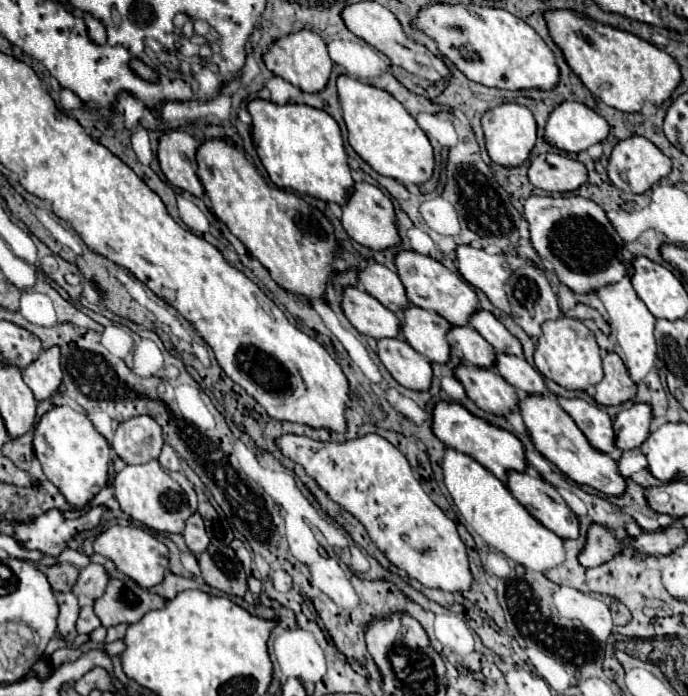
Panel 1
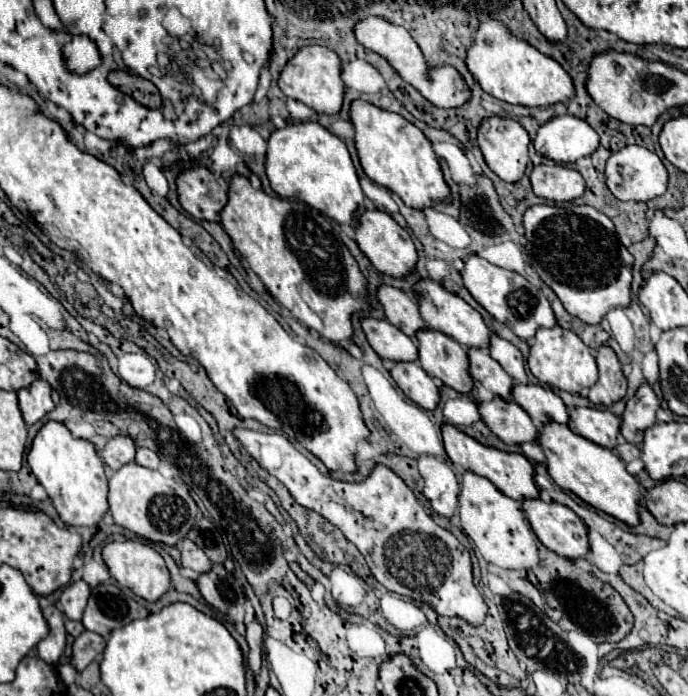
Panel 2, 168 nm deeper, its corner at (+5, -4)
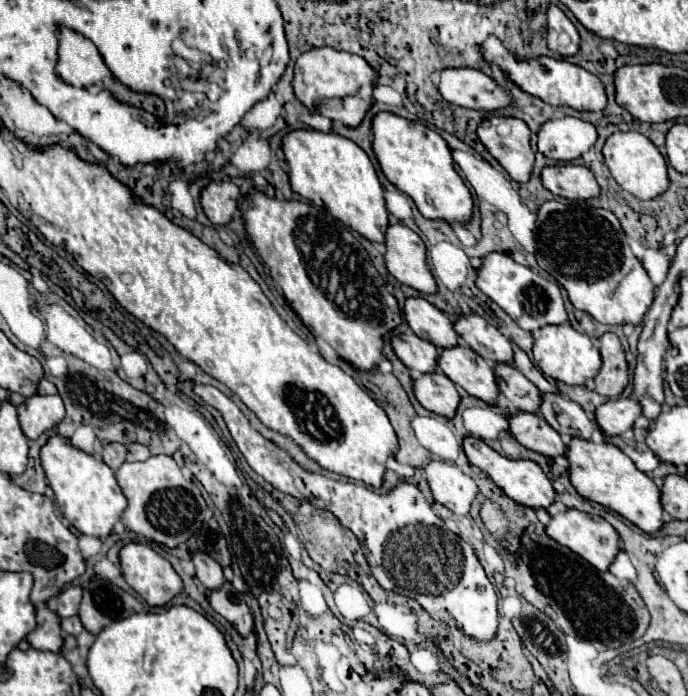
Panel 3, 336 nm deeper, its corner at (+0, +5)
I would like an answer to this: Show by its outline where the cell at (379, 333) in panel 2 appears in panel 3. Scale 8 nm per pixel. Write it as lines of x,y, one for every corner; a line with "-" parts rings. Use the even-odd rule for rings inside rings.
400,334
392,338
392,348
396,356
412,370
422,374
434,374
438,364
438,350
434,344
418,338
416,334

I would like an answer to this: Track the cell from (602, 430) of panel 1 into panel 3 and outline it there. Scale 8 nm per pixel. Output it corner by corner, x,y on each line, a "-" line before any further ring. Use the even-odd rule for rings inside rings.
616,398
596,408
596,422
606,434
618,436
630,430
640,414
642,406
636,398

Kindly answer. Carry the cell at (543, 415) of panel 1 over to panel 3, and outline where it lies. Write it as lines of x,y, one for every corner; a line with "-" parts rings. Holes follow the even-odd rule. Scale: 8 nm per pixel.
572,438
572,444
566,452
570,462
570,480
576,492
604,508
610,508
636,524
642,532
654,534
664,526
664,510
660,504
660,488
652,482
650,476
640,472
634,462
618,448
606,442
588,442
582,438

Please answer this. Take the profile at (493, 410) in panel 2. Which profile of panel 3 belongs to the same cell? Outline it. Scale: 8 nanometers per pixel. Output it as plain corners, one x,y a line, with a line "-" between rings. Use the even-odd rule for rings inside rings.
518,412
508,418
510,432
512,436
526,448
546,456
546,458
556,458
564,456
568,446
562,442
560,434
540,416
528,414
528,412

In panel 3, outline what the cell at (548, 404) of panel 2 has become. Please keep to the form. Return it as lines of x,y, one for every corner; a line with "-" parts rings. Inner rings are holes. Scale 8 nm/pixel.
546,394
540,406
542,418
562,436
566,438
582,438
590,440
596,424
586,416
586,412
576,406
576,402
566,400
558,394

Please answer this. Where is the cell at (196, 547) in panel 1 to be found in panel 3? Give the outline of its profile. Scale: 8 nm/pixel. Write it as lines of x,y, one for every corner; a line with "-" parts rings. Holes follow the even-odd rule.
192,554
192,560
196,564
196,580
206,588
206,594
220,590
224,584
224,574
218,562
212,562
208,554

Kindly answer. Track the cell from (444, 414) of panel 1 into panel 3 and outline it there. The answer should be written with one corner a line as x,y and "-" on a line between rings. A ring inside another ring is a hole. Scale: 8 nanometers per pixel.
468,436
464,440
464,452
470,460
470,464
478,466
482,472
486,472
492,482
502,488
502,492
512,498
514,502
518,502
520,506
528,506
528,508
544,508
548,510
552,506
552,502
556,500
556,492
552,488
552,482
548,480
548,476
542,472
542,468
532,462
532,460
510,460
498,452
494,452
490,446
486,446
482,440

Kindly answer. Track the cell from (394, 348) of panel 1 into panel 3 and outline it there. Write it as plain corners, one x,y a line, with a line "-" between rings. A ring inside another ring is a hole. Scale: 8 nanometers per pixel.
424,374
414,380
414,392
418,402
444,418
454,418
460,406
460,394
448,376
440,374

